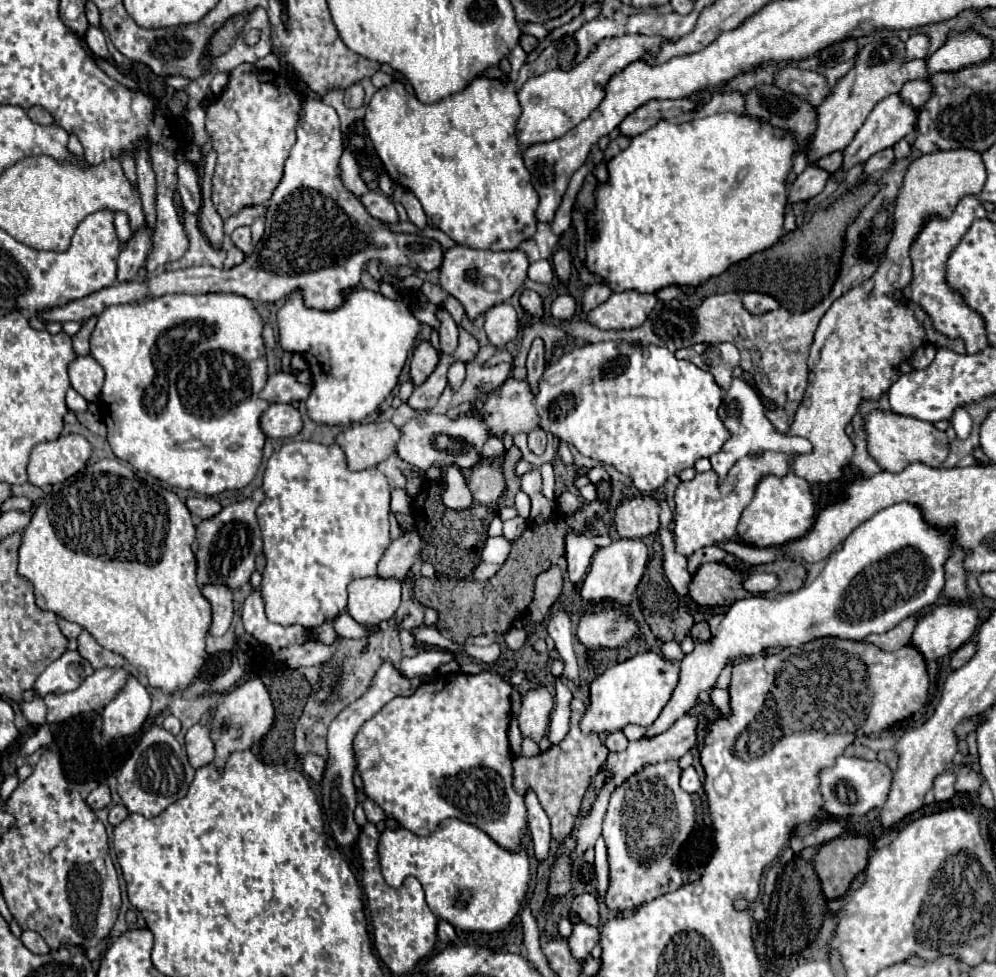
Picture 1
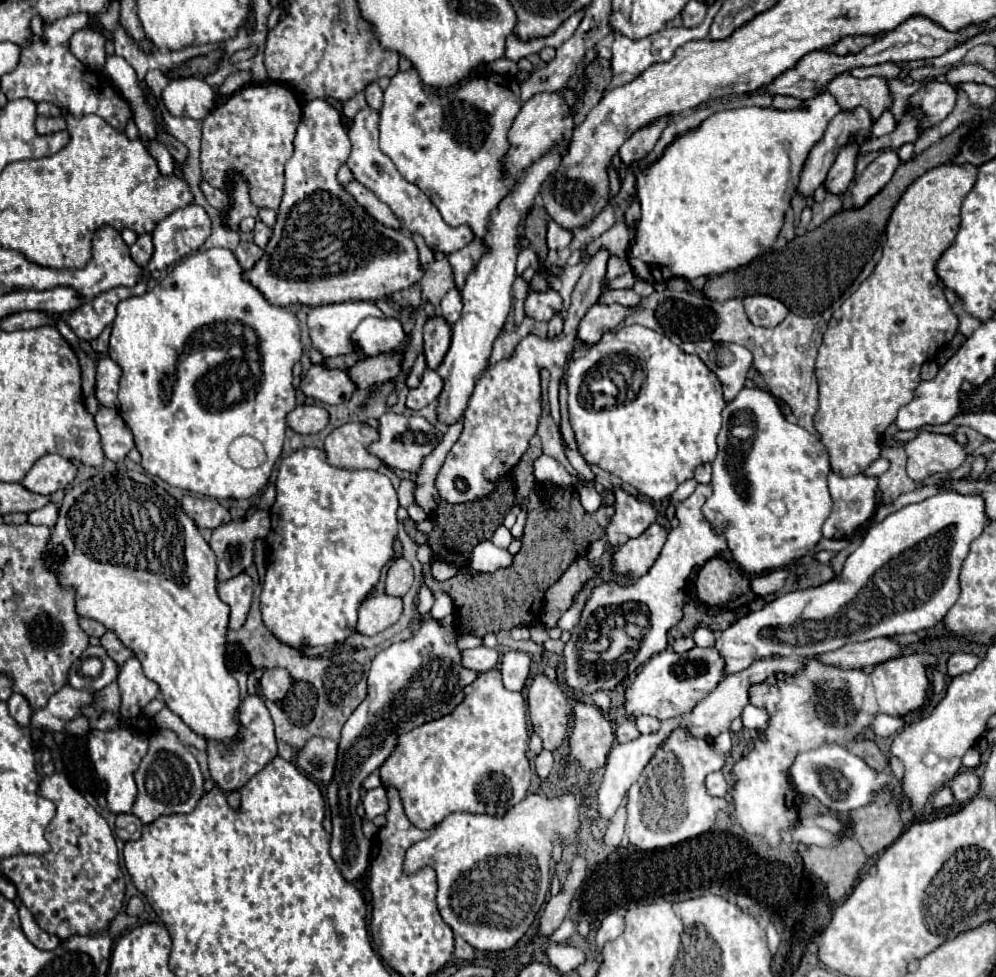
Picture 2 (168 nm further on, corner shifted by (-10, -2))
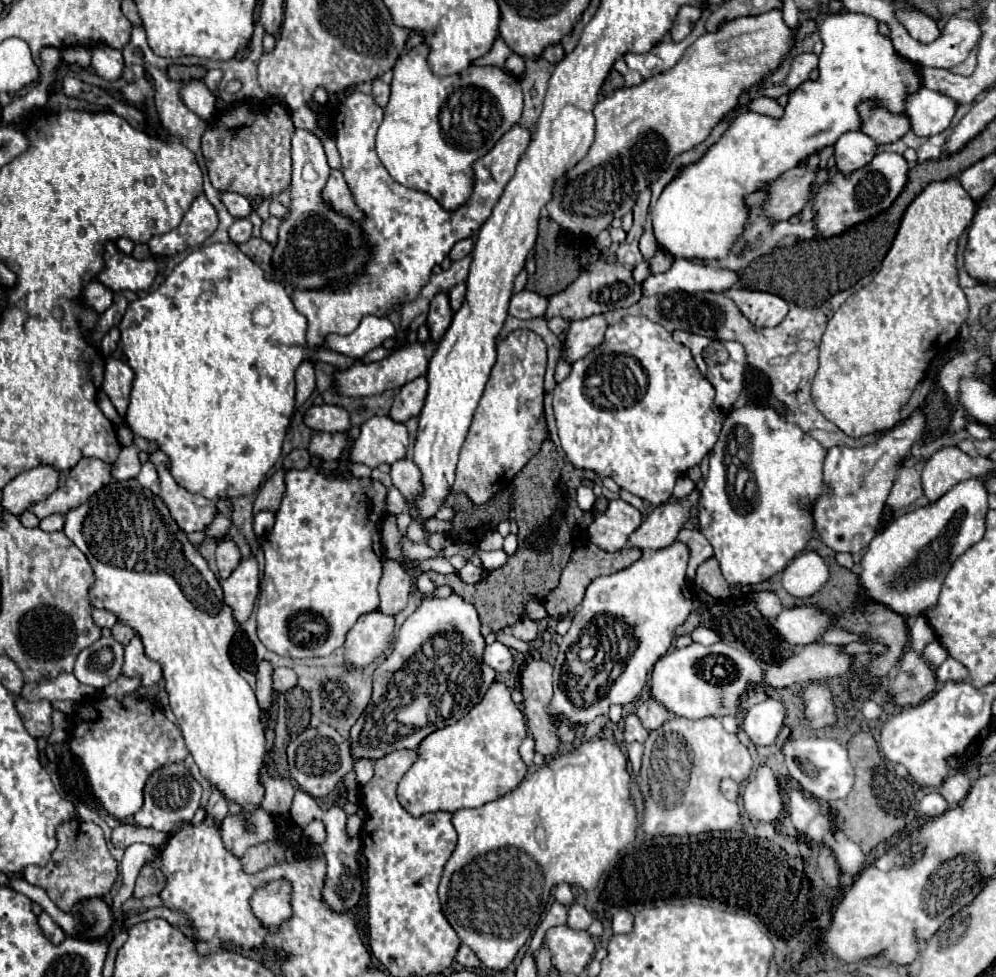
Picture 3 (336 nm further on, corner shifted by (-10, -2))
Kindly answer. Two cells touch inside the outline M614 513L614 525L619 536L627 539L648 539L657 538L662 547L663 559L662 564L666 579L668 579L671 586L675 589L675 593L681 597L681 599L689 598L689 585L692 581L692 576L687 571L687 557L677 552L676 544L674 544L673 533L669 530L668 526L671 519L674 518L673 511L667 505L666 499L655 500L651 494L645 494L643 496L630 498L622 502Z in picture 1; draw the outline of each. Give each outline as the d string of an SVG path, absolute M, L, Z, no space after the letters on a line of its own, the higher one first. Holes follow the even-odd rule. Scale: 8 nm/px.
M651 494L622 502L614 513L614 525L619 536L627 539L657 537L660 529L660 502Z
M666 499L660 500L660 529L657 539L661 543L663 559L662 564L666 579L675 589L675 593L681 599L689 598L689 585L692 581L692 576L687 571L687 557L677 552L676 544L674 544L673 533L668 526L671 519L674 518L673 511L667 505Z

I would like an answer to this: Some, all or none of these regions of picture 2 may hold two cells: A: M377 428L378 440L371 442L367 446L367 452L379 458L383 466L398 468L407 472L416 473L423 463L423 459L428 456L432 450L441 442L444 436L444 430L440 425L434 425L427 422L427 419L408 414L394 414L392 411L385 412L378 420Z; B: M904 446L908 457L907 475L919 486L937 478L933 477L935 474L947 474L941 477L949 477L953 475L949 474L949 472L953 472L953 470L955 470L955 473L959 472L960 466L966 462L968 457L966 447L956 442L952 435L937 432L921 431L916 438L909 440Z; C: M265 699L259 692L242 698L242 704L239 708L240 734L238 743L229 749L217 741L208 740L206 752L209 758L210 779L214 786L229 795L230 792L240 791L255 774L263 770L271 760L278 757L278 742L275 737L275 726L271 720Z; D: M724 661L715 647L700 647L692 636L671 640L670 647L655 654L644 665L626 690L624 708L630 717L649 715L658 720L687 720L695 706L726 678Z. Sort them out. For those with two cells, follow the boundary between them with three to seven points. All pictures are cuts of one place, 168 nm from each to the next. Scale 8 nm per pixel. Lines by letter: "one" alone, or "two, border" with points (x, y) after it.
A: one
B: one
C: one
D: two, border (696, 645), (682, 652), (674, 651), (669, 647)

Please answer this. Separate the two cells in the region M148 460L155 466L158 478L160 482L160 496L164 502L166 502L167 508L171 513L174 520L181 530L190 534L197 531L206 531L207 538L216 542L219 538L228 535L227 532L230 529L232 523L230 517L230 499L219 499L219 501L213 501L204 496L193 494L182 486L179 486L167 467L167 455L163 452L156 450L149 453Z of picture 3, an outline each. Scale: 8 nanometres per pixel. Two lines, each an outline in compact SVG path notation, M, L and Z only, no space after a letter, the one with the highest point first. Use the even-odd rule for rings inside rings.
M156 450L148 460L155 466L160 482L160 496L181 530L190 534L207 531L218 514L216 501L193 494L179 486L167 467L167 455Z
M219 499L216 501L218 514L215 516L213 523L207 527L207 538L216 542L219 538L228 535L227 532L230 529L232 523L230 517L230 499Z

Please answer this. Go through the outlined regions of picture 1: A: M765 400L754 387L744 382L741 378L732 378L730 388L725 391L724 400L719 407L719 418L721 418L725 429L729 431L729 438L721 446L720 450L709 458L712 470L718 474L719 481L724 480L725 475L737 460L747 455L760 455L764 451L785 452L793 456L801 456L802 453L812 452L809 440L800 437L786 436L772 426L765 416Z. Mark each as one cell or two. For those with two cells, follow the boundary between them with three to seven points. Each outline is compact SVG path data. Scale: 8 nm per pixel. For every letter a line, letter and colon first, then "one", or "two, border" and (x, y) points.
A: one

